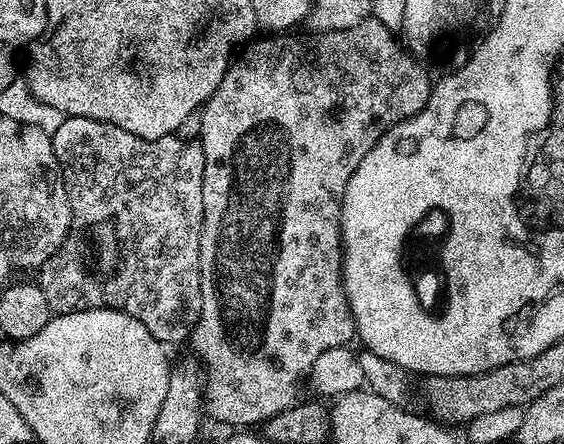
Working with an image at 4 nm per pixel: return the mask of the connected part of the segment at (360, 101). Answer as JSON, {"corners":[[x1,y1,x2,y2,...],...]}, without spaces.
{"corners":[[377,16,364,18,359,24,355,24,355,28,343,28,339,32,327,32,326,34,305,32,302,38,296,38,295,35,296,33,293,32,281,32,276,36,261,36,265,38,258,37,256,40,250,41,236,55,235,61,229,67,229,71,223,76,219,88,215,88,215,92,205,101,204,107,199,114,199,119,201,118,201,138,199,137,199,145,205,153,205,167,203,168,203,228,201,229,201,287,203,288,203,308,201,309,199,320,193,329,191,343,193,342,193,350,197,353,195,355,196,361,203,367,203,373,205,375,205,389,203,391,205,396,204,413,208,417,210,414,217,422,226,422,227,425,233,426,229,428,257,428,268,422,271,416,279,416,279,412,298,405,297,385,300,382,304,383,306,381,309,369,315,364,315,360,319,360,319,356,323,356,323,352,327,352,327,348,349,346,354,341,357,329,353,323,353,313,345,295,345,282,341,278,341,263,343,261,343,251,341,249,341,205,343,204,343,196,347,192,347,180,351,180,351,176,355,176,355,168,359,168,360,162,363,161,363,156,367,156,367,152,371,152,371,148,375,148,377,141,392,126,399,124,403,120,407,120,411,116,415,116,425,107,434,87,434,83,432,81,429,82,428,72,417,63,420,61,409,53,408,49,395,37,395,34,395,39,393,39,392,32,377,19]]}

